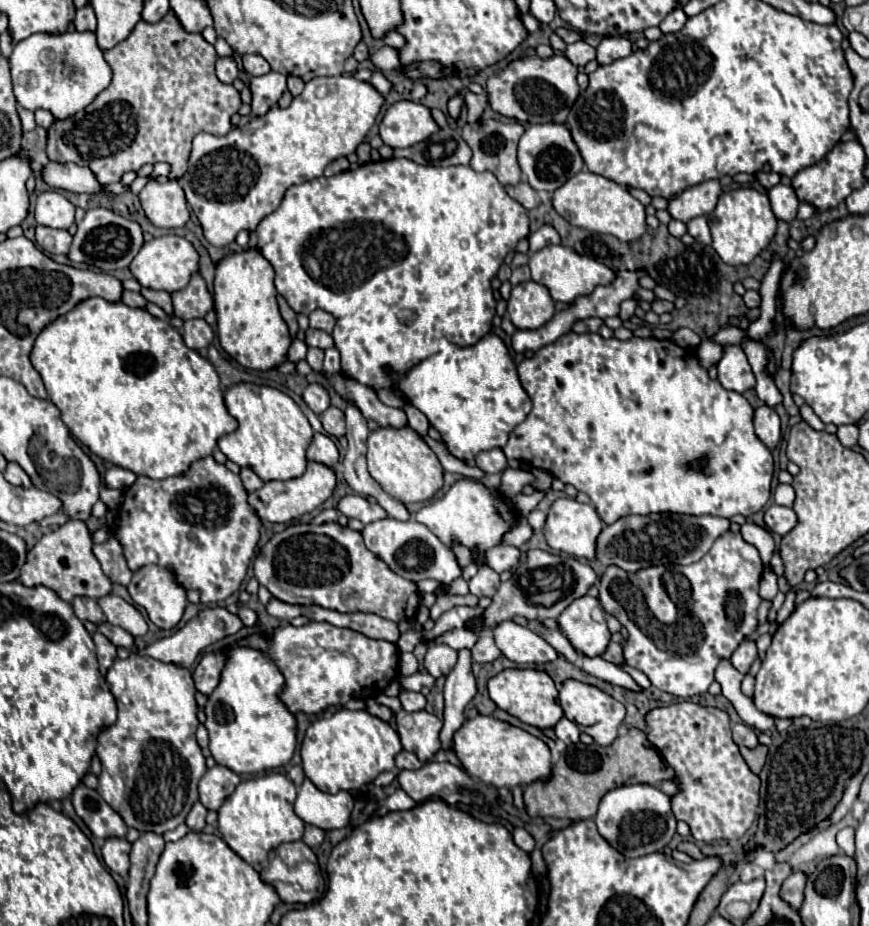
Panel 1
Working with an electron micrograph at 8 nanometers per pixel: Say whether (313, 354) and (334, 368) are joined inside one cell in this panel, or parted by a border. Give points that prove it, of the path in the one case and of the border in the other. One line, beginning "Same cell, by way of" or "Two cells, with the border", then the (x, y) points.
Two cells, with the border (322, 371), (324, 362), (324, 351)

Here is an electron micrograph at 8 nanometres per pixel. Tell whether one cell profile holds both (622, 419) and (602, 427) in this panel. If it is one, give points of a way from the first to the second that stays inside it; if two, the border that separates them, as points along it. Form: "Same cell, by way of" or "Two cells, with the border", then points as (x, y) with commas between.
Same cell, by way of (599, 425)

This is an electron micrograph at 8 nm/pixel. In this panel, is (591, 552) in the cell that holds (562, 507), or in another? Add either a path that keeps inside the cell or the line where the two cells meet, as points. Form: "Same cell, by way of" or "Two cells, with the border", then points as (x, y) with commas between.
Same cell, by way of (584, 532)

